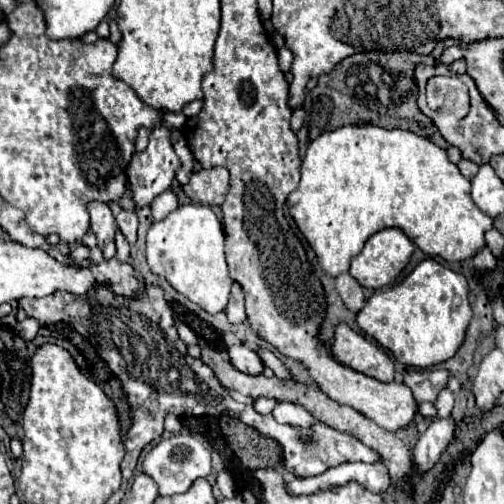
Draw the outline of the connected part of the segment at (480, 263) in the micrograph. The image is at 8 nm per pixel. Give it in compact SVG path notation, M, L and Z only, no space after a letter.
M482 248L474 258L472 258L474 266L480 270L480 272L488 272L488 270L494 270L496 268L496 258L494 254L488 250L488 248Z

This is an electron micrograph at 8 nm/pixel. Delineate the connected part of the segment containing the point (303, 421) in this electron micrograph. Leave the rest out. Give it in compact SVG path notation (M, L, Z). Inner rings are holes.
M282 402L274 408L272 416L278 420L278 422L284 422L284 424L290 424L290 426L300 426L300 428L312 428L316 424L316 418L304 410L302 406L298 404L290 404L290 402Z

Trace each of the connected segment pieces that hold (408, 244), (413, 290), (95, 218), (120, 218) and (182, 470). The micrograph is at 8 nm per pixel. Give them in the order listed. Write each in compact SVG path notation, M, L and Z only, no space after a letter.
M384 228L370 236L364 250L352 260L350 276L364 288L382 288L402 272L412 252L414 244L400 228Z
M432 258L422 260L402 282L376 290L356 316L356 324L378 344L392 352L404 366L428 368L452 358L464 342L472 318L468 302L468 282L462 274L438 264Z
M92 202L88 206L90 212L90 224L92 230L98 238L98 246L104 252L104 258L114 258L116 256L116 246L114 246L114 234L116 234L116 222L114 216L108 208L108 204L102 202Z
M122 210L122 212L116 216L116 222L118 222L120 232L126 236L126 240L134 246L134 242L136 242L136 228L138 228L138 218L136 218L136 214L130 212L130 210Z
M176 434L168 440L158 442L142 462L144 474L152 476L160 488L162 496L172 496L186 492L192 482L200 476L210 476L212 470L211 452L200 439L191 434Z

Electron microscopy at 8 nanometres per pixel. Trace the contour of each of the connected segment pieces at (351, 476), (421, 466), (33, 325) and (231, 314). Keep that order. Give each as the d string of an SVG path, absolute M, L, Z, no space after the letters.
M350 462L330 468L320 476L296 478L294 482L288 482L288 488L294 494L318 494L324 490L332 490L336 486L344 486L348 482L358 482L362 488L374 494L382 494L390 486L390 476L382 462L374 462L374 464Z
M434 418L432 424L428 426L428 430L420 436L412 458L416 464L418 472L428 472L442 456L442 452L446 450L446 446L452 442L454 438L454 420L452 418Z
M26 318L26 320L18 322L18 326L16 326L18 334L20 334L24 340L34 340L36 334L38 334L38 328L40 328L40 324L38 324L34 318Z
M238 282L232 284L232 294L230 294L230 302L226 306L226 314L228 314L228 320L232 324L240 324L246 320L246 312L244 312L244 292L240 288Z

